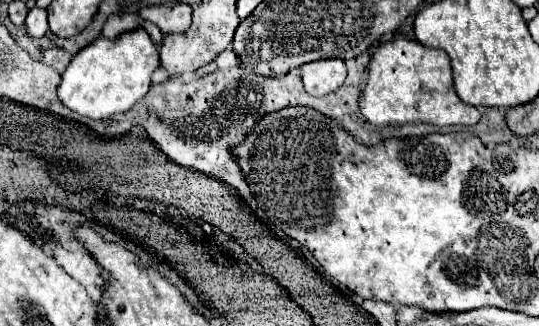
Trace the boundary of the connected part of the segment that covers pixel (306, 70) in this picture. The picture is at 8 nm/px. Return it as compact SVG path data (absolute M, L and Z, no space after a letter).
M340 58L318 60L302 66L302 82L308 94L326 96L346 80L346 66Z

